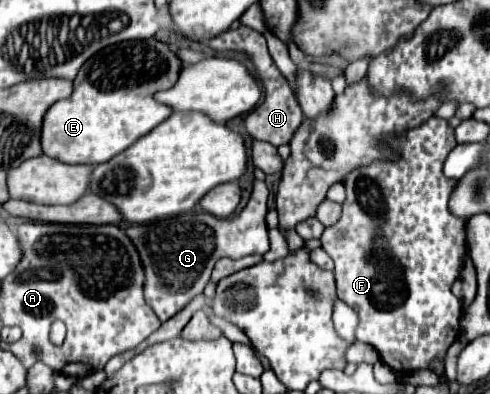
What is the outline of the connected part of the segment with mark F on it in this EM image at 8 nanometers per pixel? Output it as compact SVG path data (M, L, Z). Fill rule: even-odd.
M430 118L406 134L386 134L382 138L388 148L398 154L396 160L374 160L346 174L342 214L336 224L324 230L320 242L324 252L334 260L338 296L356 310L360 322L356 340L370 344L380 352L384 364L394 372L412 372L428 368L430 360L444 358L448 346L460 332L462 304L450 292L458 280L464 254L467 251L466 228L468 218L450 212L450 194L456 180L446 178L442 172L448 152L456 146L454 130L442 118Z

